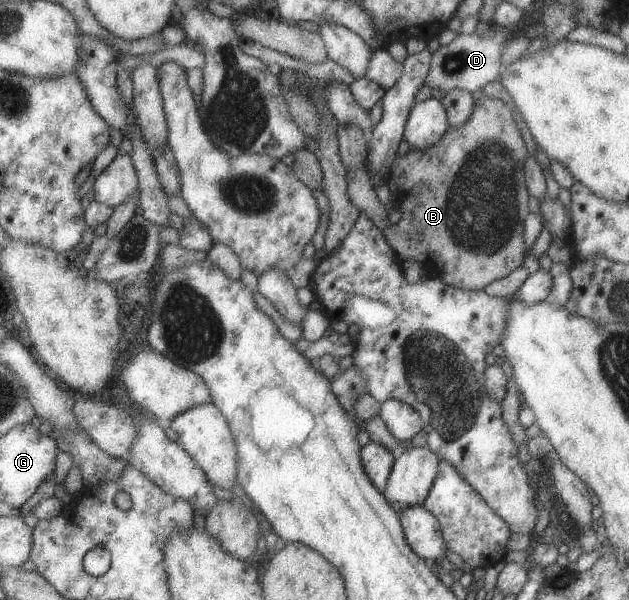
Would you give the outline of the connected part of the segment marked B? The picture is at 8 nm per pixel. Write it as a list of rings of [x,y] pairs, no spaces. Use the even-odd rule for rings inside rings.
[[[482,96],[482,98],[474,101],[474,105],[470,114],[470,117],[465,120],[464,124],[458,127],[448,126],[447,130],[442,134],[442,137],[430,147],[424,149],[409,149],[406,154],[400,156],[399,154],[394,158],[392,165],[390,166],[389,177],[394,180],[397,187],[397,206],[400,210],[401,218],[398,223],[394,225],[396,230],[406,230],[404,234],[392,234],[386,235],[385,240],[388,244],[394,244],[391,246],[391,250],[399,257],[400,261],[404,259],[411,259],[418,262],[425,272],[432,278],[438,278],[442,280],[443,284],[449,285],[456,289],[463,289],[464,291],[480,291],[487,284],[506,277],[516,268],[523,264],[523,255],[525,254],[525,247],[523,244],[523,223],[526,216],[529,214],[527,210],[527,203],[529,195],[525,186],[524,162],[529,156],[525,148],[525,144],[522,141],[522,136],[518,128],[516,128],[516,122],[512,118],[512,107],[509,103],[504,102],[500,98],[489,98]],[[470,266],[474,268],[472,276],[470,278],[456,278],[458,276],[458,270],[462,272],[468,272]]]

